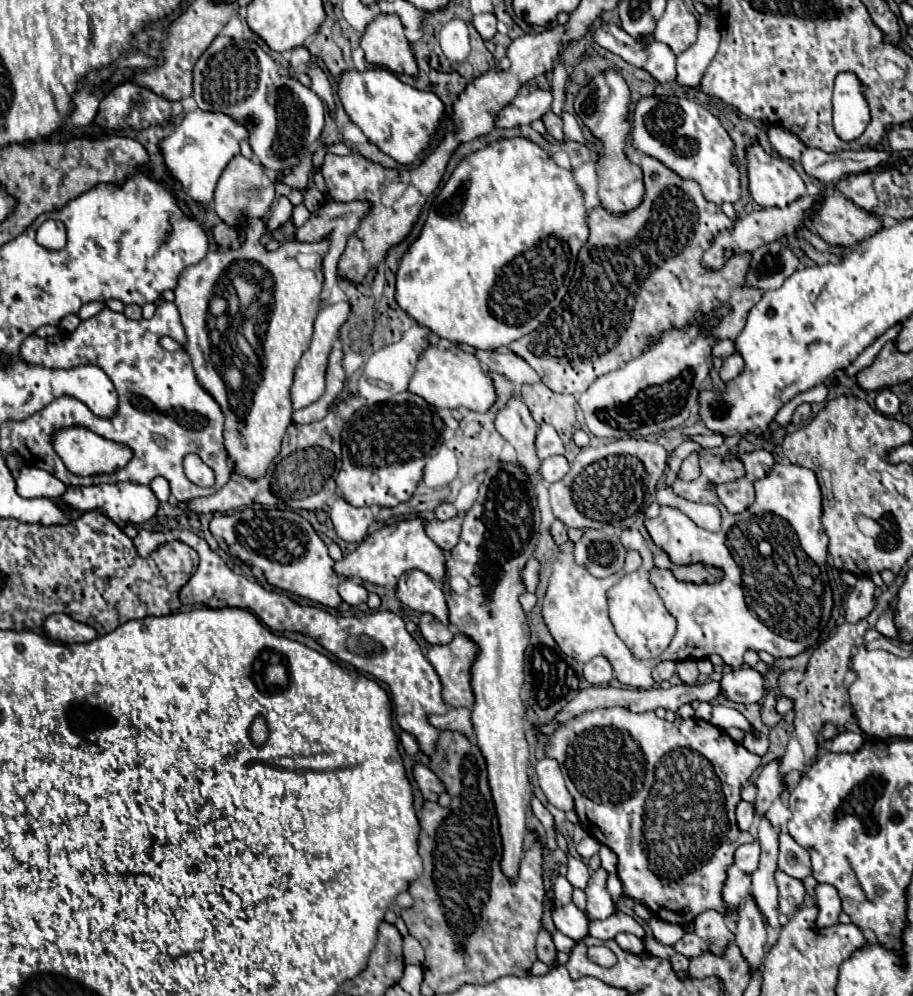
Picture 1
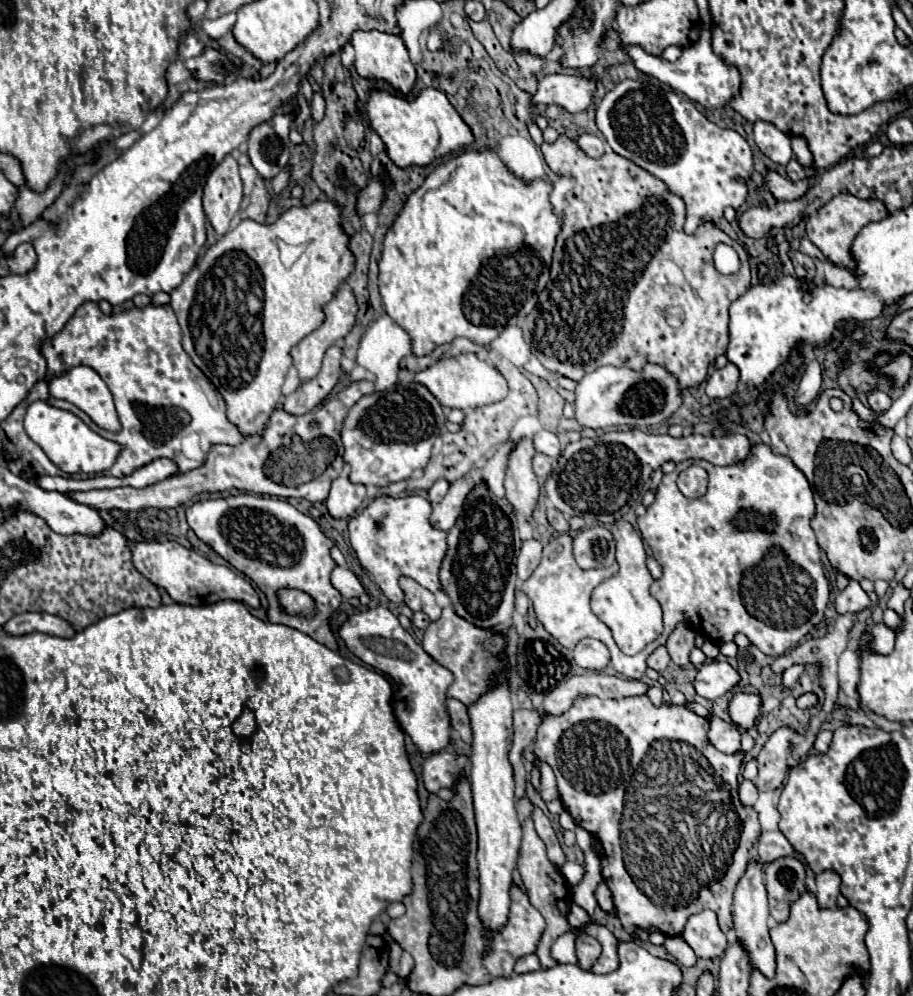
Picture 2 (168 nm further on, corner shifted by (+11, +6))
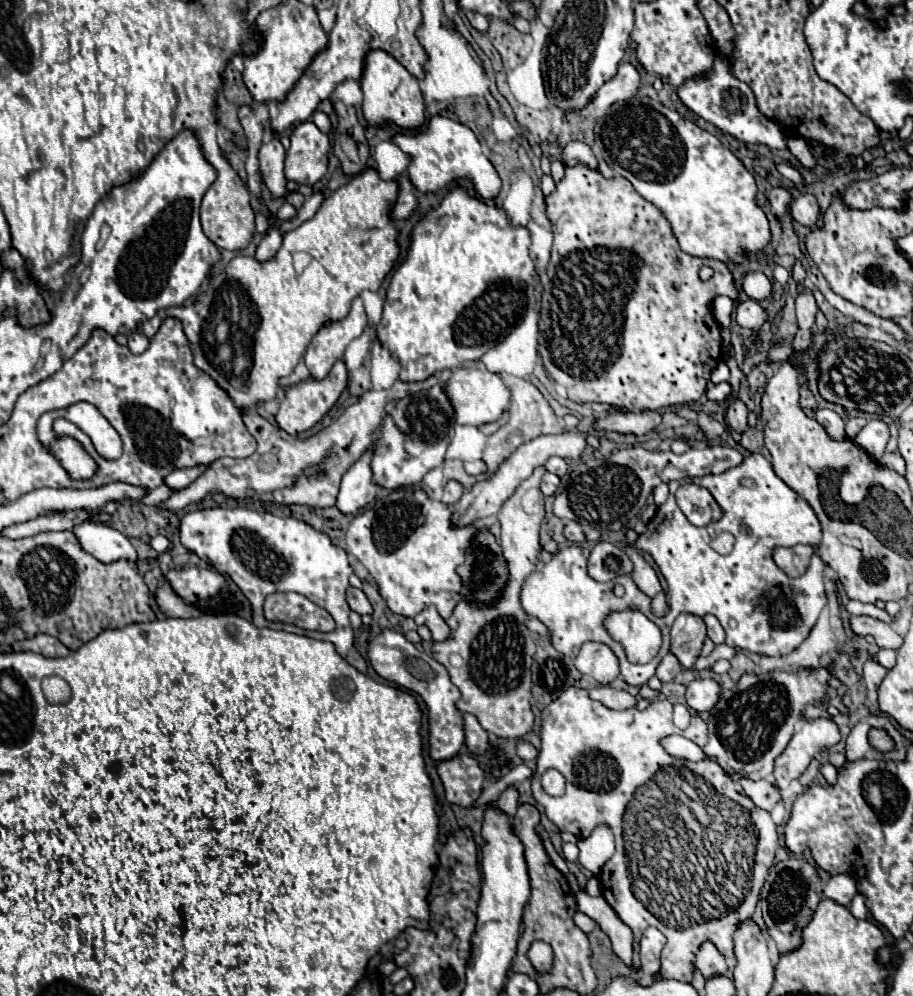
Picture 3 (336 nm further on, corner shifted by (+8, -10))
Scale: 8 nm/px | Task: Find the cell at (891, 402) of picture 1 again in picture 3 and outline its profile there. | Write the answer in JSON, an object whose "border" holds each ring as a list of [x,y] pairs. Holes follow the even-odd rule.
{"border":[[[881,418],[869,420],[867,426],[853,440],[863,450],[871,452],[871,456],[875,456],[875,460],[879,460],[883,456],[883,452],[885,452],[885,444],[889,440],[889,424],[883,422]]]}

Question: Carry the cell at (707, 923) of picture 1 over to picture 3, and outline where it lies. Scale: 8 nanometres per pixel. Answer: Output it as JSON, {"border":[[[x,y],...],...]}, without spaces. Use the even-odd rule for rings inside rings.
{"border":[[[709,940],[701,944],[701,948],[697,952],[697,958],[695,958],[695,966],[699,968],[699,972],[703,974],[703,978],[723,976],[727,972],[727,960],[725,960],[725,956]]]}

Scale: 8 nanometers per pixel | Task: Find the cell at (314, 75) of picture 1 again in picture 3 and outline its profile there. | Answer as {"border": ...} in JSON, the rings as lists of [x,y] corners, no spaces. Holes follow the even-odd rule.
{"border":[[[313,124],[295,126],[285,160],[287,180],[313,186],[327,172],[329,150],[331,150],[329,136],[319,132]]]}

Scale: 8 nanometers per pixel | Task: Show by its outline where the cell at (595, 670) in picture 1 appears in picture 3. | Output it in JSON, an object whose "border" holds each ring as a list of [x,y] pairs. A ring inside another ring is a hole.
{"border":[[[583,644],[575,668],[599,684],[611,684],[619,676],[617,656],[605,644]]]}

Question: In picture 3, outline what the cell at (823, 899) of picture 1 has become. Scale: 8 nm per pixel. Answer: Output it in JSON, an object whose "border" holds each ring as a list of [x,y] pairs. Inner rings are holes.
{"border":[[[847,874],[831,876],[829,882],[823,888],[823,894],[825,894],[825,898],[829,898],[829,900],[841,904],[841,906],[849,906],[851,900],[853,900],[853,896],[857,894],[855,878],[847,876]]]}

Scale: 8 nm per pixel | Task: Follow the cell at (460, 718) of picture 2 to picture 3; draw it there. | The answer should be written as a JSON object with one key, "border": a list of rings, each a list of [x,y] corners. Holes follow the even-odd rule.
{"border":[[[463,714],[463,722],[465,722],[465,744],[467,744],[469,752],[473,756],[485,754],[489,750],[487,732],[481,728],[477,718],[471,716],[471,714]]]}

